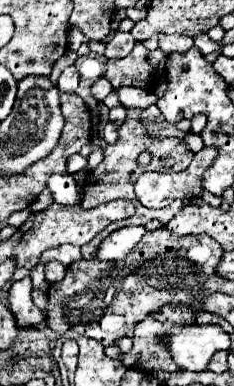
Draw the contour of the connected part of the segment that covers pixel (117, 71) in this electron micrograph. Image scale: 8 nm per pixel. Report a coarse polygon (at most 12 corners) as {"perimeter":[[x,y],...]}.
{"perimeter":[[143,43],[127,57],[107,61],[103,77],[115,89],[123,85],[153,91]]}

